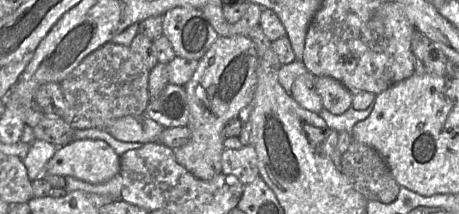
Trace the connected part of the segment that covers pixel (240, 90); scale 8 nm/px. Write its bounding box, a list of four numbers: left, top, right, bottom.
[173,36,259,181]

